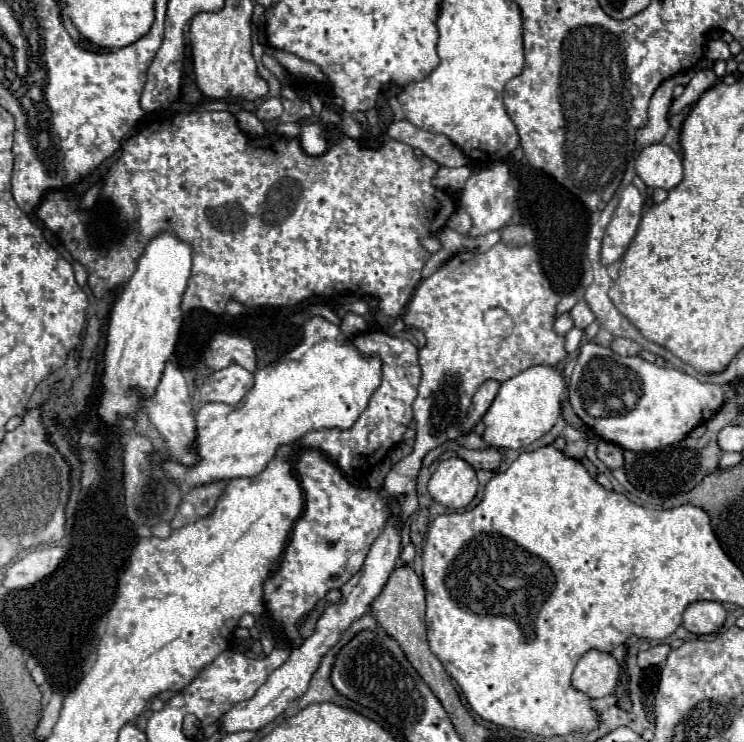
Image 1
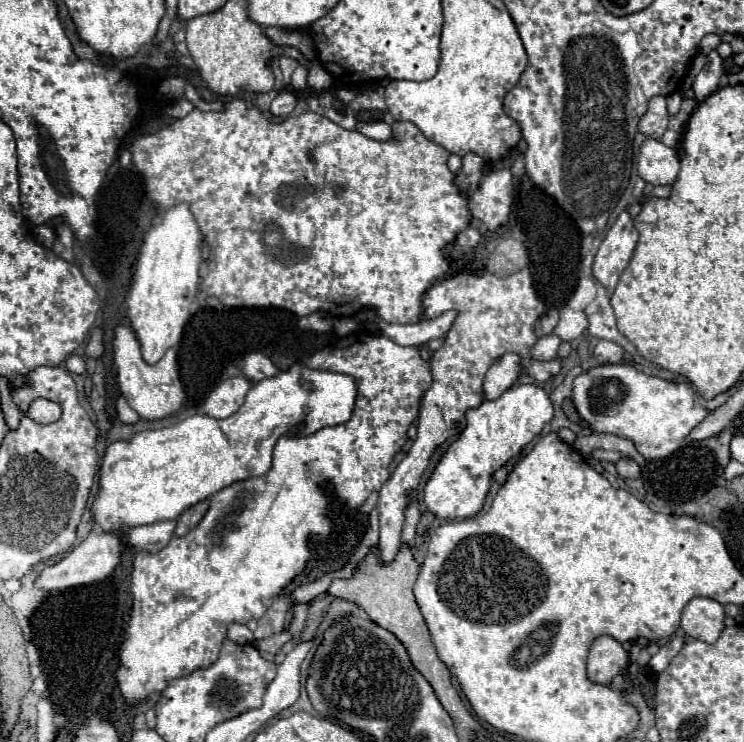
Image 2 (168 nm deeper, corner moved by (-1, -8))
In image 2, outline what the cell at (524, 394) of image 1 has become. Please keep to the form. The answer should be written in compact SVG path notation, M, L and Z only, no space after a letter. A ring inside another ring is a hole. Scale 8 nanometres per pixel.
M515 384L497 400L483 400L479 408L467 412L467 428L439 460L431 474L423 502L437 518L463 520L475 516L485 502L493 472L509 458L515 458L553 420L553 402L537 384Z

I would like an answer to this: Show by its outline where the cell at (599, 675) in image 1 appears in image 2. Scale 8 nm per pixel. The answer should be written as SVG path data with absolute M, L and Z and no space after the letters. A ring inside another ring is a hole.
M599 636L587 658L587 678L595 684L609 686L613 678L627 666L625 648L611 636Z

